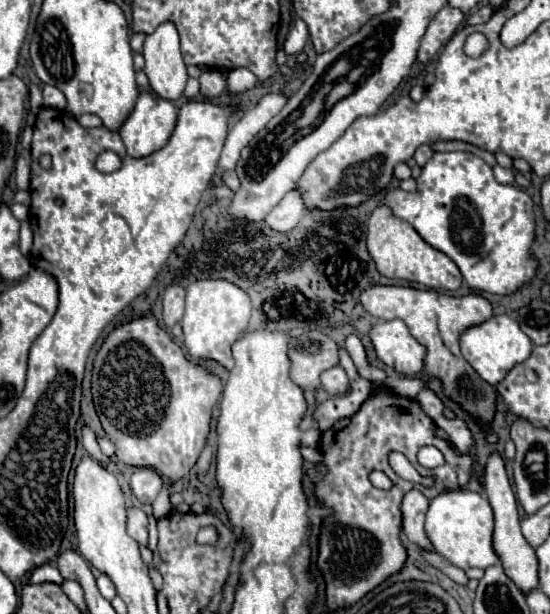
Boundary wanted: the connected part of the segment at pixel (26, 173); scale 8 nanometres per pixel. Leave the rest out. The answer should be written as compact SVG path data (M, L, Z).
M22 150L16 160L16 186L18 190L28 190L30 186L30 152Z

